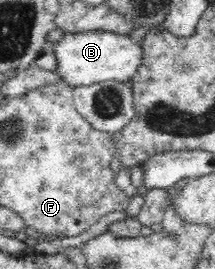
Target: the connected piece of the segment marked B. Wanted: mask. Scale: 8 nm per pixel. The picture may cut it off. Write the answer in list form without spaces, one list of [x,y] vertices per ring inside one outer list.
[[[99,30],[65,33],[55,44],[54,53],[58,62],[56,74],[63,76],[65,83],[72,87],[89,86],[109,80],[131,84],[138,74],[144,58],[141,43],[131,41],[127,35]]]

